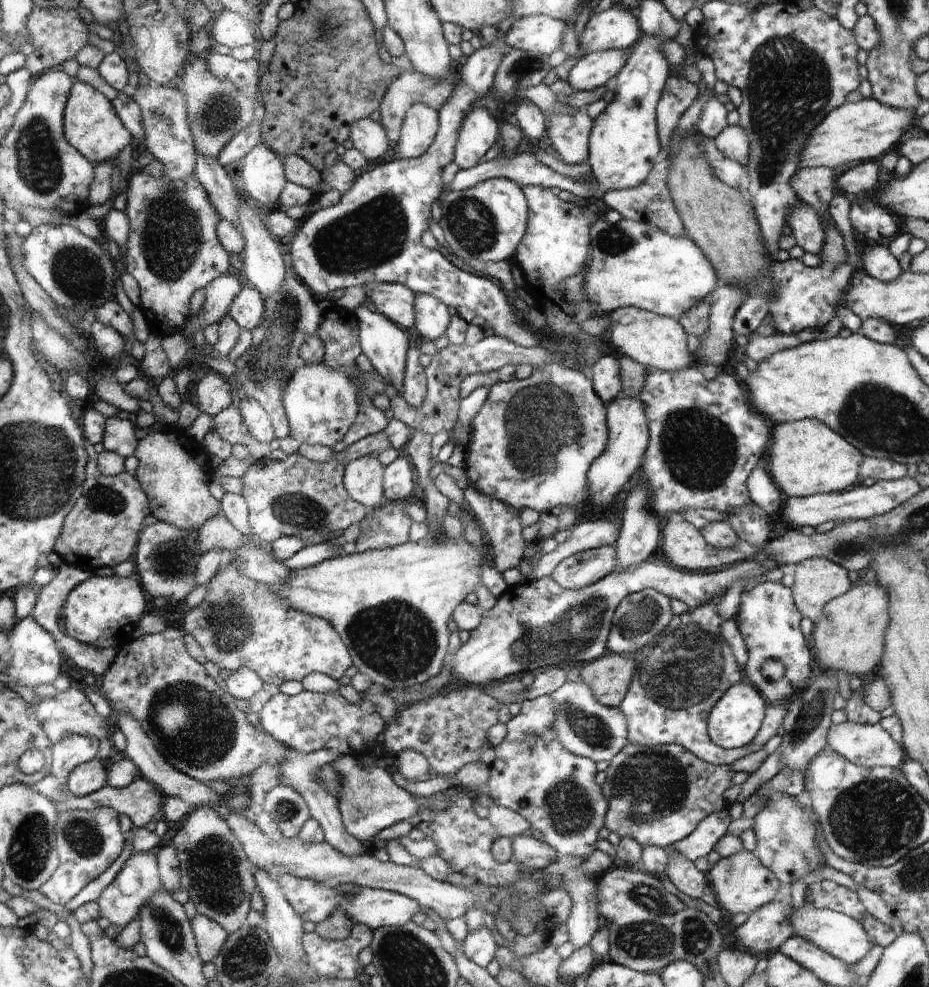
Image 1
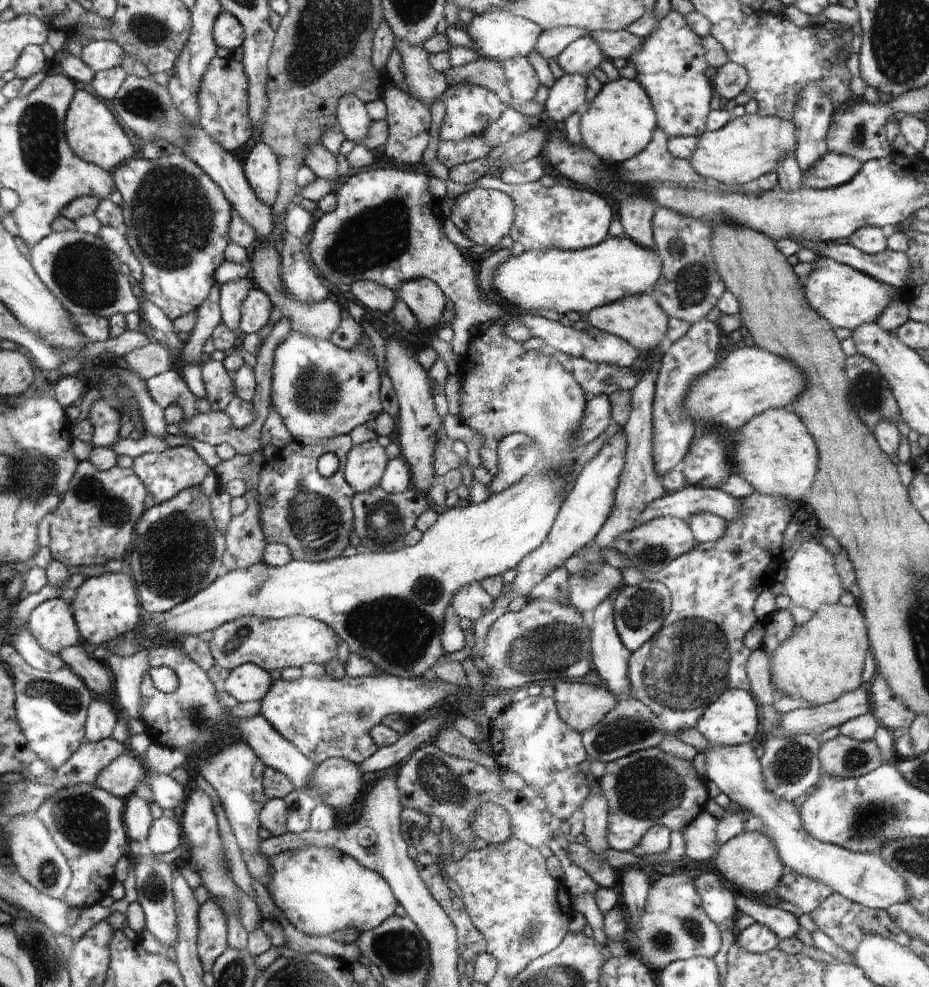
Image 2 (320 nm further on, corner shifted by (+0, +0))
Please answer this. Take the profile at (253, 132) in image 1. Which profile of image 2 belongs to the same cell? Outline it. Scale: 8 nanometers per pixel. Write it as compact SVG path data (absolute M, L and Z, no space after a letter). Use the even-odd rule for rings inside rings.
M216 56L204 75L203 83L200 84L201 128L230 153L251 137L255 137L254 124L249 114L248 88L244 66L241 62L236 62L232 56L227 58Z

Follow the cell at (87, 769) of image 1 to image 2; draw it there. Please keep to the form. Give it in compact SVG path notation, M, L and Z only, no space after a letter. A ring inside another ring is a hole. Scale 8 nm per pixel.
M111 737L100 742L83 742L66 763L56 769L58 784L63 787L96 785L100 772L126 752L129 752L127 745Z

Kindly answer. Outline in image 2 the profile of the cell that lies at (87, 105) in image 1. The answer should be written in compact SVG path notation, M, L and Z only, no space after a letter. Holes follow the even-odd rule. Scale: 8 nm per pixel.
M80 89L76 92L76 104L72 104L72 112L68 112L68 145L76 148L84 160L111 173L112 168L122 164L124 160L130 160L134 156L134 148L124 134L124 130L118 126L110 110L90 92Z

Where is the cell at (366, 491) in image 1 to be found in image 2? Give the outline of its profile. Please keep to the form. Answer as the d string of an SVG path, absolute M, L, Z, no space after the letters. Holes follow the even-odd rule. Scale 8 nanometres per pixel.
M376 440L353 446L344 464L344 477L356 492L370 492L380 486L386 462L385 449Z

